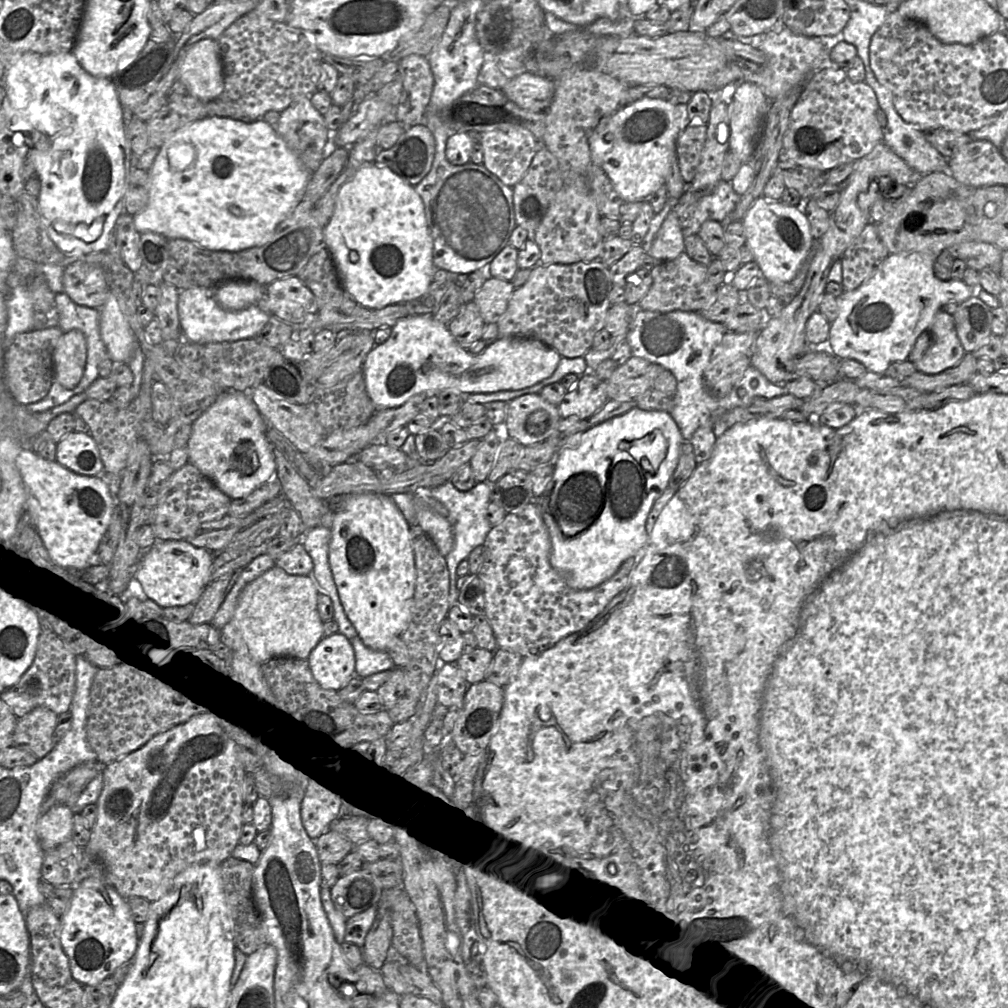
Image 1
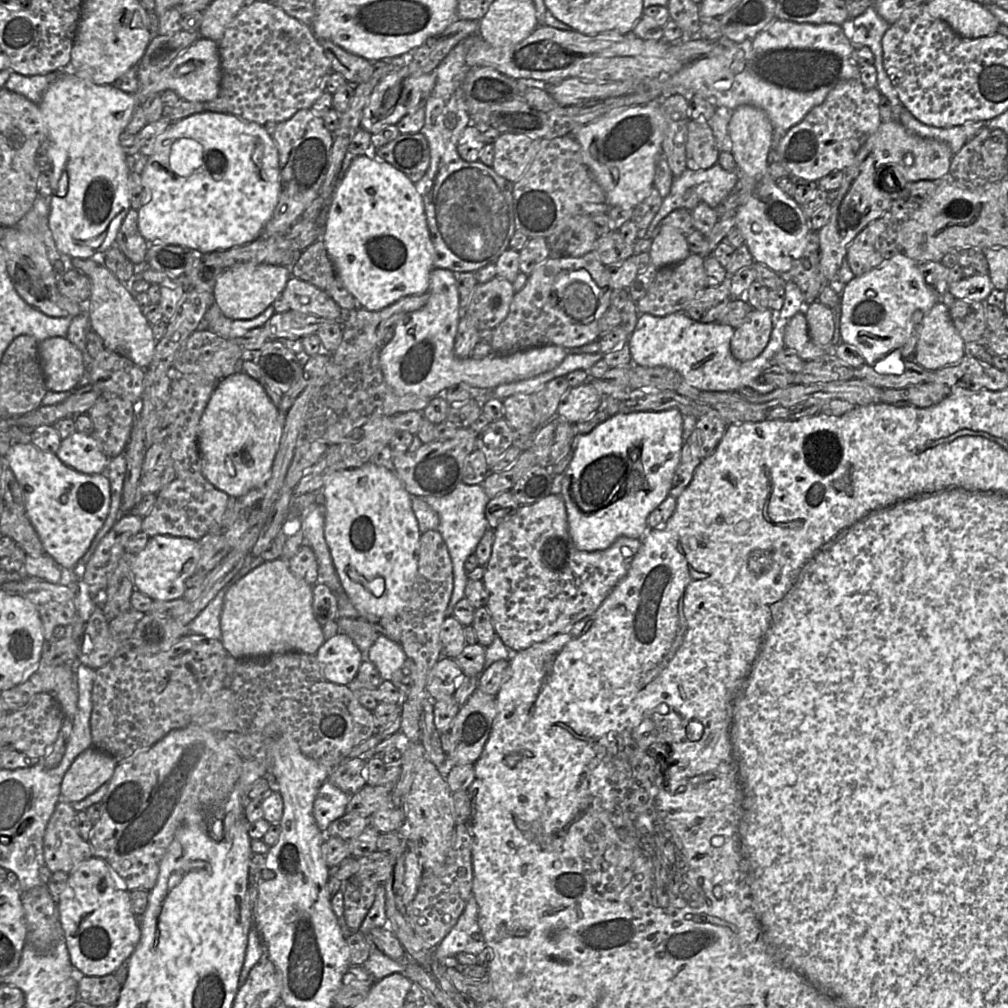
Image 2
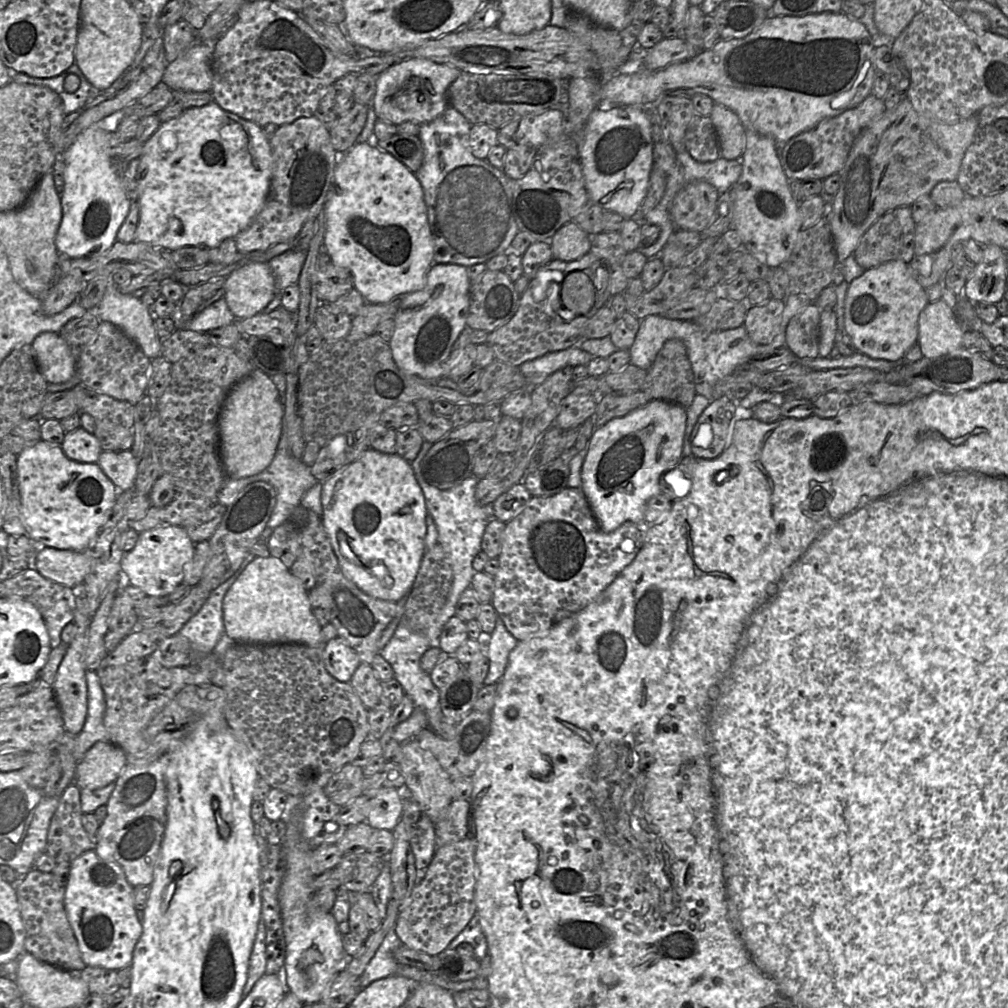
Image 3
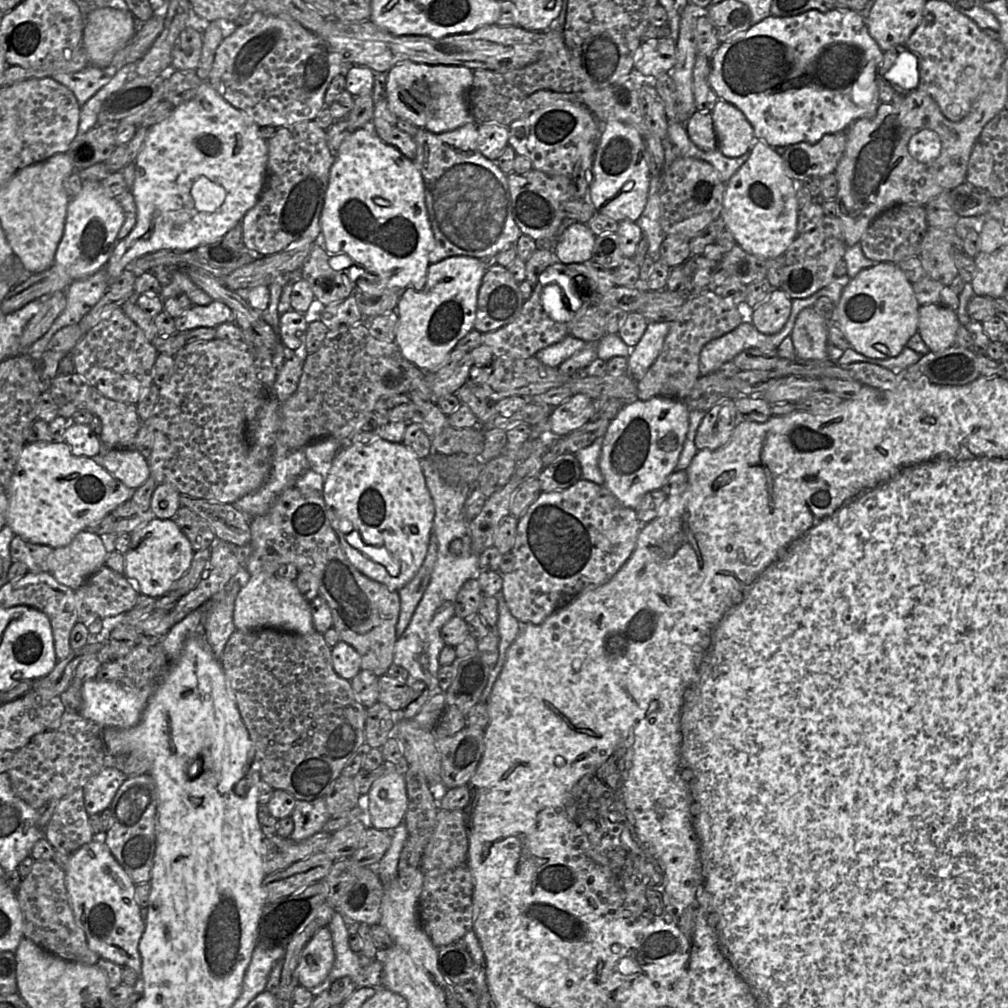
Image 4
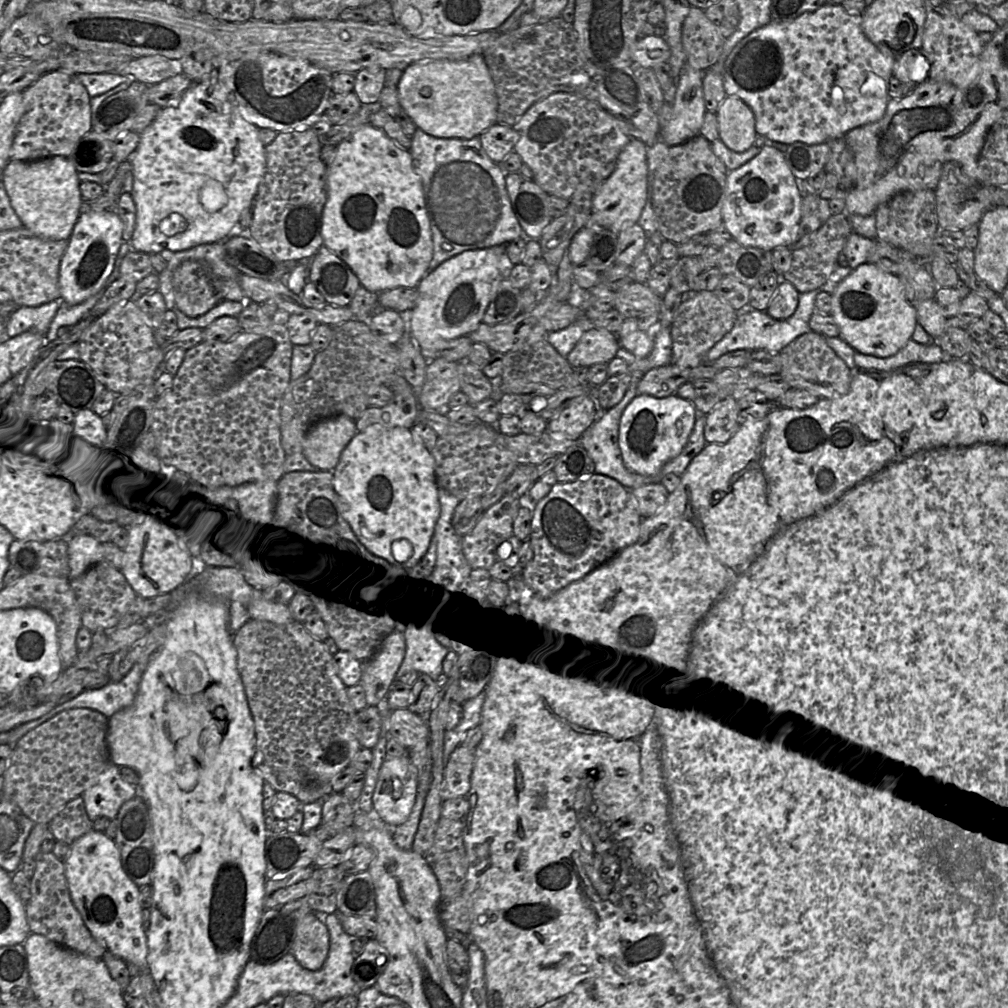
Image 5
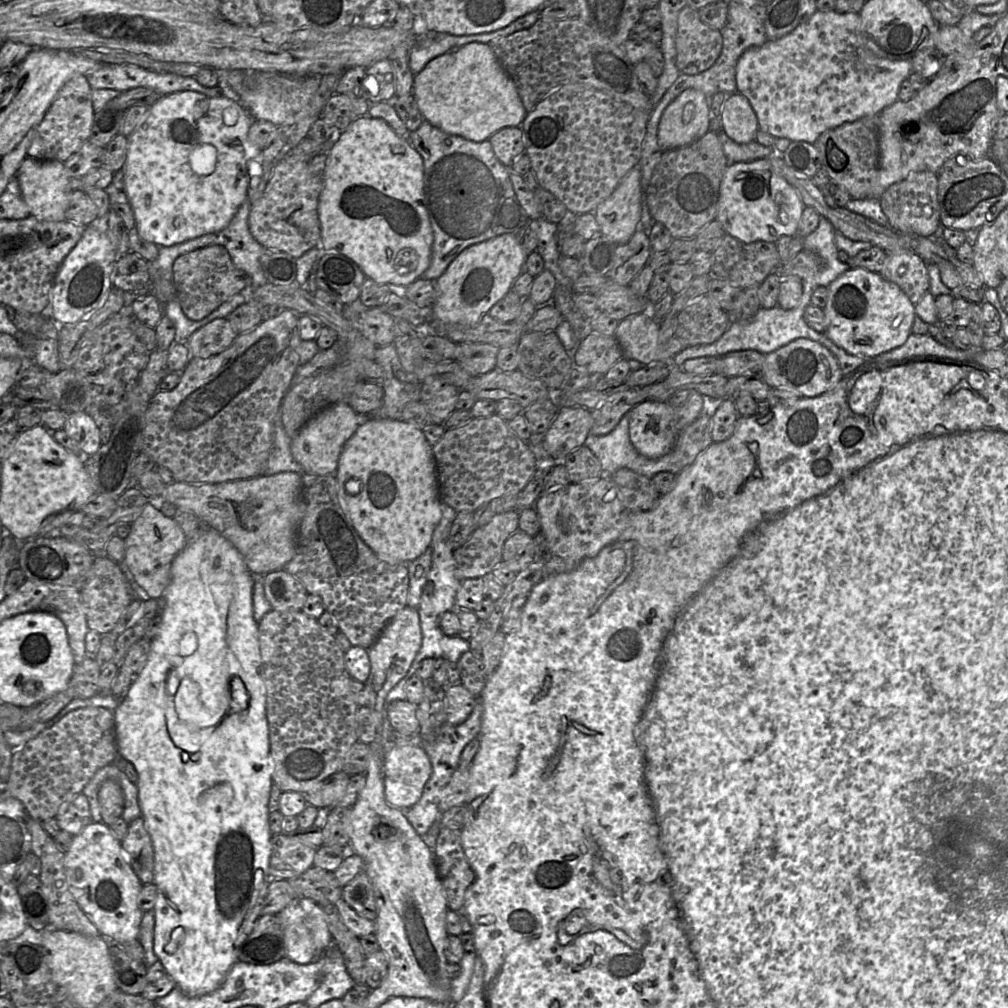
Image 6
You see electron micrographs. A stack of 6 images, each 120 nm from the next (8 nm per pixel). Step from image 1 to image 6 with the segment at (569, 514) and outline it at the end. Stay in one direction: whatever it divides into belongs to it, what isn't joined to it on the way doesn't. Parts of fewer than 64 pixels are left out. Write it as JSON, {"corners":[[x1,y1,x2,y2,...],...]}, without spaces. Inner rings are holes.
{"corners":[[691,393,685,404,674,407,668,402,647,399,629,411,629,437,635,449,651,459,668,454,675,446,681,432,706,411,706,398]]}

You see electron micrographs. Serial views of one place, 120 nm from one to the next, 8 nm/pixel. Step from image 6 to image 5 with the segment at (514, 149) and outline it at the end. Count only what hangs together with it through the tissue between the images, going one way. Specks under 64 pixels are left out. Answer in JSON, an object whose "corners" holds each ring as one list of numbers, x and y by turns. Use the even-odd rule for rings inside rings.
{"corners":[[497,123,479,136,486,154,496,163,501,163,514,150,517,141,517,132,512,126]]}

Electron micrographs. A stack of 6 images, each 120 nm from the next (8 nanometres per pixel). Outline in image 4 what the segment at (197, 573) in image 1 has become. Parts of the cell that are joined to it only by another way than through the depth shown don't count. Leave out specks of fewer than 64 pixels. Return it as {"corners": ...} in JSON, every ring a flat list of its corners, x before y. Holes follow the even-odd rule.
{"corners":[[154,517,132,532,129,549,124,554,124,576,134,584,134,589,139,594,157,599,168,594,171,587,186,574,191,566,193,555,194,550,188,538,179,529,173,519,159,519]]}

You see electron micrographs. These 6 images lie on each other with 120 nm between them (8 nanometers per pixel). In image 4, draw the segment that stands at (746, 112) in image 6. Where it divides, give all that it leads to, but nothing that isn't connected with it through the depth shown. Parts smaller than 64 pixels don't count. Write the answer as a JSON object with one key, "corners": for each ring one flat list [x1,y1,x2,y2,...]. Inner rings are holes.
{"corners":[[718,99,711,115,718,149,723,155,736,158,751,151,753,127,737,107]]}

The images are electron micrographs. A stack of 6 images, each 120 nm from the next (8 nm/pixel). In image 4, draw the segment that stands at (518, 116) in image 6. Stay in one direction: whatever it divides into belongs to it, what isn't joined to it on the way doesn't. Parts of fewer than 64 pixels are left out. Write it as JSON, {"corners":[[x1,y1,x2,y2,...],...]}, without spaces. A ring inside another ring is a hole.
{"corners":[[402,62,387,73,386,100,397,118,408,120,419,129,439,134,472,121,467,104,467,92,472,82,473,71,465,66]]}

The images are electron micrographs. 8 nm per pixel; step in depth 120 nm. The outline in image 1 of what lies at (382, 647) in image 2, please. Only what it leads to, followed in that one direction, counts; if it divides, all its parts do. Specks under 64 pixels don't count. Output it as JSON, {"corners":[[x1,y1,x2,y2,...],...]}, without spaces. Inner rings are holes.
{"corners":[[358,636,350,641,355,652,356,675,364,678,396,667,387,651,377,651,365,646]]}

